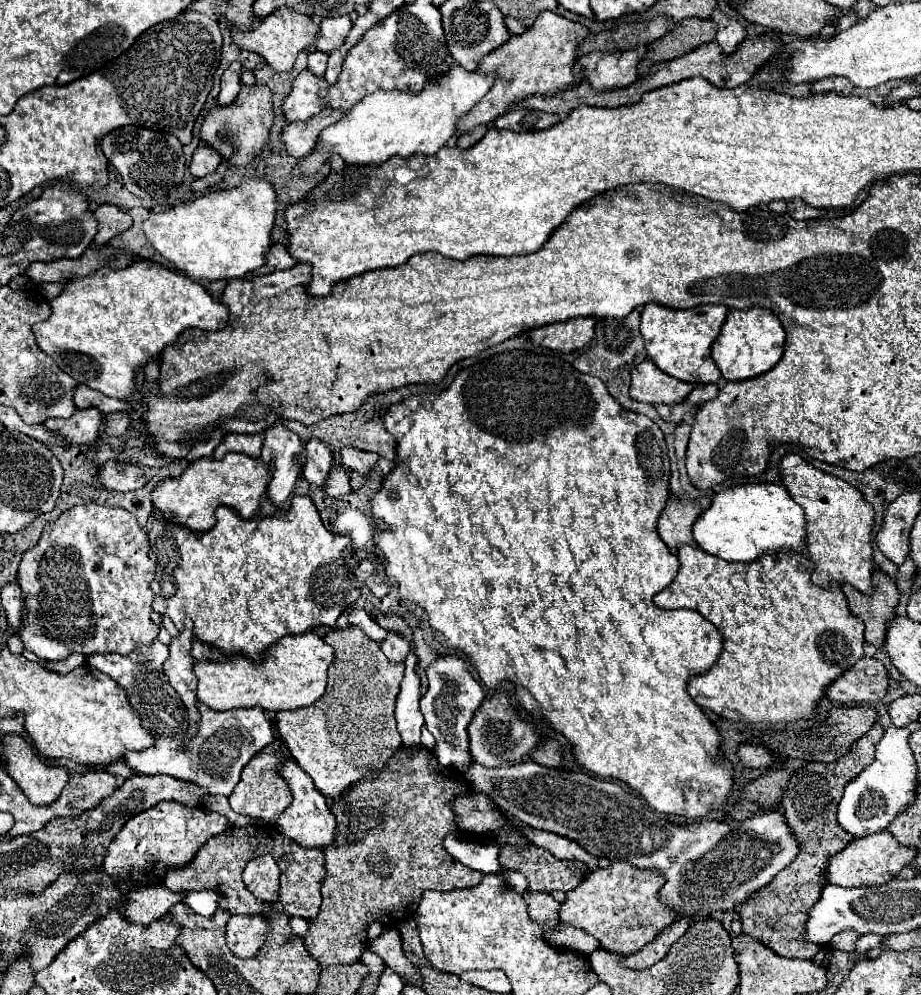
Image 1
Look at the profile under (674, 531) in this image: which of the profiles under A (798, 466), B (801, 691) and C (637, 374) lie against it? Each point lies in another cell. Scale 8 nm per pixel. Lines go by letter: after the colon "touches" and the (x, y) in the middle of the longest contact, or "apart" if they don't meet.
A: apart
B: touches (686, 544)
C: apart

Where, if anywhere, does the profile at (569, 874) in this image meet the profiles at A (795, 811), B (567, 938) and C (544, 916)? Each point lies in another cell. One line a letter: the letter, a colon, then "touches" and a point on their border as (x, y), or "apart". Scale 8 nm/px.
A: apart
B: apart
C: touches (538, 891)

